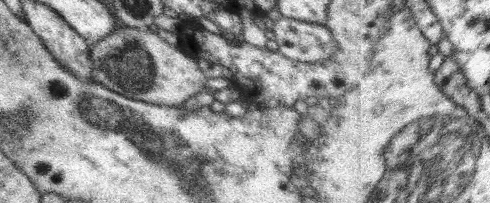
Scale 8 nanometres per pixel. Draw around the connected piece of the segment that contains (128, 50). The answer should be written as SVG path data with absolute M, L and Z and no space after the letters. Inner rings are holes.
M119 25L110 36L90 43L89 51L94 80L114 93L134 100L162 106L179 106L188 98L196 97L204 90L206 84L207 78L192 56L186 55L178 46L170 45L149 29L140 30Z

